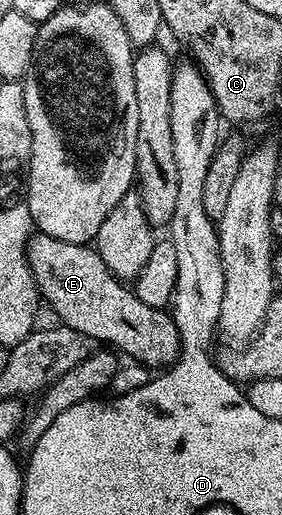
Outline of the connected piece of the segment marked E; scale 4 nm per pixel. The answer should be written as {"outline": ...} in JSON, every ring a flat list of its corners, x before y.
{"outline":[[36,232,24,243,24,254,36,281,36,290,46,306,60,317,57,319,63,325,74,328,74,332,82,332,82,336,90,336,97,344,107,344,117,351,122,350,128,355,126,357,149,368,167,367,179,357,180,329,173,315,171,318,169,311,142,302,131,287,126,288,127,285,121,279,113,276,110,268,106,268,102,256,91,245,58,240,54,236]]}

